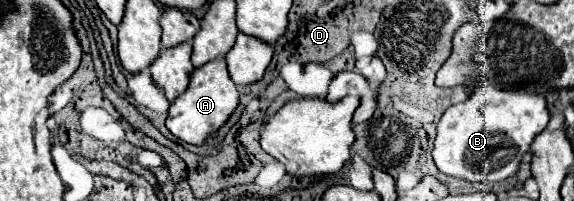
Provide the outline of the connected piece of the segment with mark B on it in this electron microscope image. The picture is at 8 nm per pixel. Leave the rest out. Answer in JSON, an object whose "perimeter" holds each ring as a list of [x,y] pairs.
{"perimeter":[[[488,82],[480,84],[468,100],[450,106],[442,114],[432,150],[434,164],[442,174],[460,180],[502,182],[518,174],[522,156],[548,122],[550,110],[544,96],[500,90]]]}

